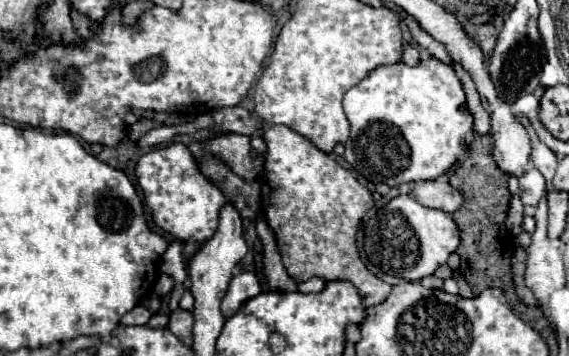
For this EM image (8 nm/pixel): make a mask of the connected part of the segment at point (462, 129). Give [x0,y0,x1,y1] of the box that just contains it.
[343,57,473,187]

